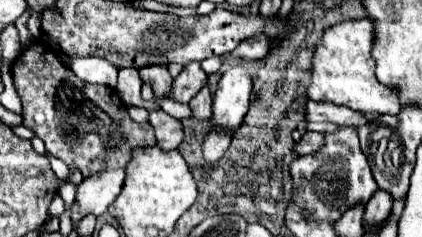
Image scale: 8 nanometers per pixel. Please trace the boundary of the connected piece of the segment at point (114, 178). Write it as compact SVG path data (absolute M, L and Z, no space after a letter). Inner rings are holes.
M124 170L100 172L82 180L76 188L76 202L82 216L94 214L100 216L108 210L108 206L118 198L124 182Z

